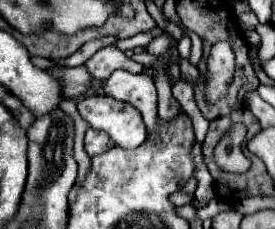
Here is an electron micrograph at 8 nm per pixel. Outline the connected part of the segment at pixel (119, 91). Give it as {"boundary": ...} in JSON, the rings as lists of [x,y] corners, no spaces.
{"boundary":[[[118,69],[110,75],[108,81],[104,81],[104,93],[136,107],[144,117],[146,129],[148,131],[156,129],[158,99],[156,99],[156,87],[150,75]]]}

